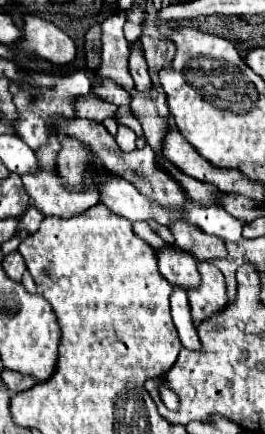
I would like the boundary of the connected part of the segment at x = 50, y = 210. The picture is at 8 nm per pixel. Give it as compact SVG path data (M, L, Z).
M43 167L35 175L23 175L21 179L29 199L43 215L71 217L99 203L99 193L95 189L83 193L67 191L49 167Z

